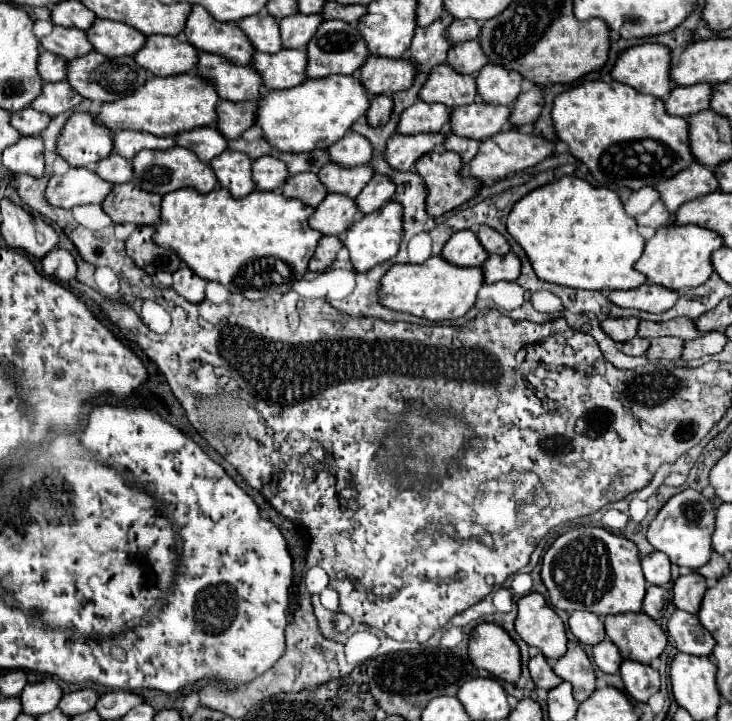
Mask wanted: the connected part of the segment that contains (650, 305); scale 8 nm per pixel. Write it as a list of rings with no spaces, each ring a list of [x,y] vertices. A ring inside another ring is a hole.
[[[641,284],[633,290],[611,290],[607,296],[609,302],[613,302],[619,308],[635,308],[645,312],[665,312],[677,302],[679,292],[669,292],[665,288],[657,288],[655,284]]]

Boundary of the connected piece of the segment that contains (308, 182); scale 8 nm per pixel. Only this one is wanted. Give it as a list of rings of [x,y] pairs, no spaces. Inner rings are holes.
[[[303,172],[303,174],[289,176],[289,180],[285,180],[285,184],[281,186],[281,194],[287,198],[301,200],[305,206],[315,208],[317,204],[321,204],[327,192],[325,188],[321,188],[321,182],[317,180],[315,174]]]

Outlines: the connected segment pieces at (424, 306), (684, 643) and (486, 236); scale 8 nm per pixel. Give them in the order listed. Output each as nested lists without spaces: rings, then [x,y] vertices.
[[[431,256],[423,264],[393,264],[381,278],[379,302],[389,310],[409,312],[431,322],[455,320],[469,312],[481,286],[481,268],[461,268],[441,256]]]
[[[675,610],[669,624],[667,624],[667,632],[679,652],[687,652],[687,654],[695,654],[695,656],[699,656],[699,654],[709,656],[713,652],[715,640],[699,624],[695,614]]]
[[[479,226],[479,230],[477,230],[475,234],[477,234],[481,246],[483,246],[489,254],[501,254],[501,256],[503,256],[503,254],[509,252],[507,240],[505,240],[497,230],[493,230],[493,228],[489,228],[489,226]]]

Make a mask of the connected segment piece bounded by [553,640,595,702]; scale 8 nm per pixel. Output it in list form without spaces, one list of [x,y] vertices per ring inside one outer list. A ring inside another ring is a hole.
[[[575,640],[567,644],[567,654],[553,664],[553,670],[557,672],[557,676],[573,684],[573,696],[577,702],[583,702],[595,690],[593,664]]]

